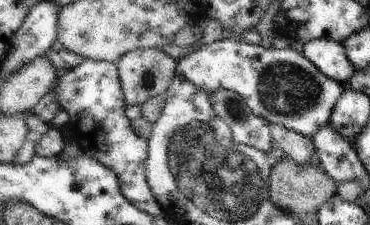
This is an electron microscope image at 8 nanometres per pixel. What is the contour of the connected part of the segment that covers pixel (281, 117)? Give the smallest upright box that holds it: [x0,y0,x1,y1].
[175,38,346,139]

